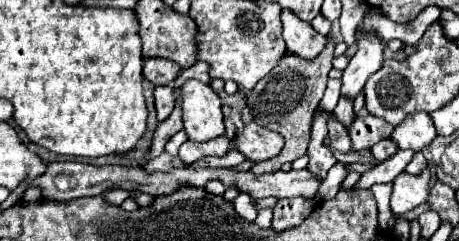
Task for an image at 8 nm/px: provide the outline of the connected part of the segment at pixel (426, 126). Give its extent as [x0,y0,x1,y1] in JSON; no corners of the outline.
[390,113,436,151]

